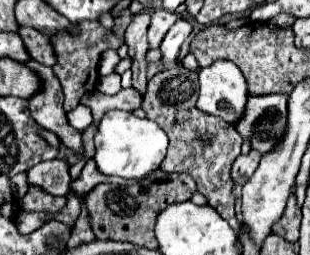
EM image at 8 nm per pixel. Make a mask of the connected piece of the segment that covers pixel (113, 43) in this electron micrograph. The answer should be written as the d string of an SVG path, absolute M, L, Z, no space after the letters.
M83 21L73 37L69 29L63 29L55 35L51 35L51 45L55 49L55 65L53 71L59 77L61 73L61 87L65 93L65 111L71 111L79 105L81 97L89 91L95 91L97 87L97 63L103 51L107 49L119 49L123 45L123 39L117 37L113 31L107 31L101 27L99 21Z

